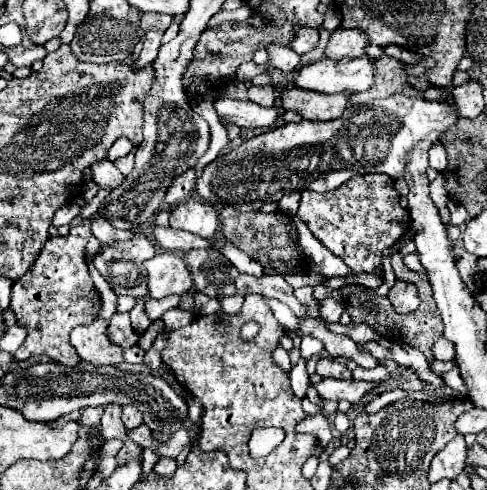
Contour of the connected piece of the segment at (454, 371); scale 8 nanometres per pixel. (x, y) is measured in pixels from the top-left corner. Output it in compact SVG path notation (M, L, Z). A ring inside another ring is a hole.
M457 366L452 368L449 372L446 372L442 378L444 378L444 384L446 384L446 386L454 388L456 392L460 392L460 394L464 394L464 396L468 396L468 388L464 386Z

